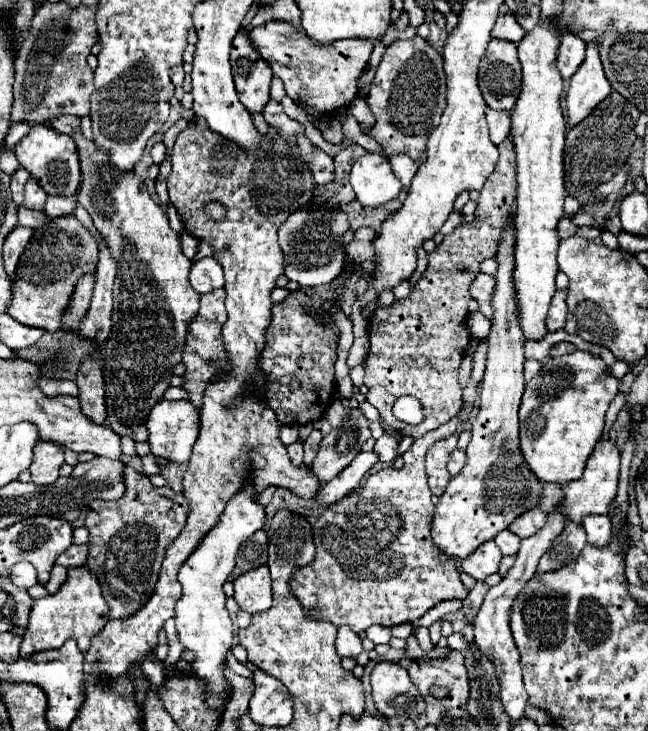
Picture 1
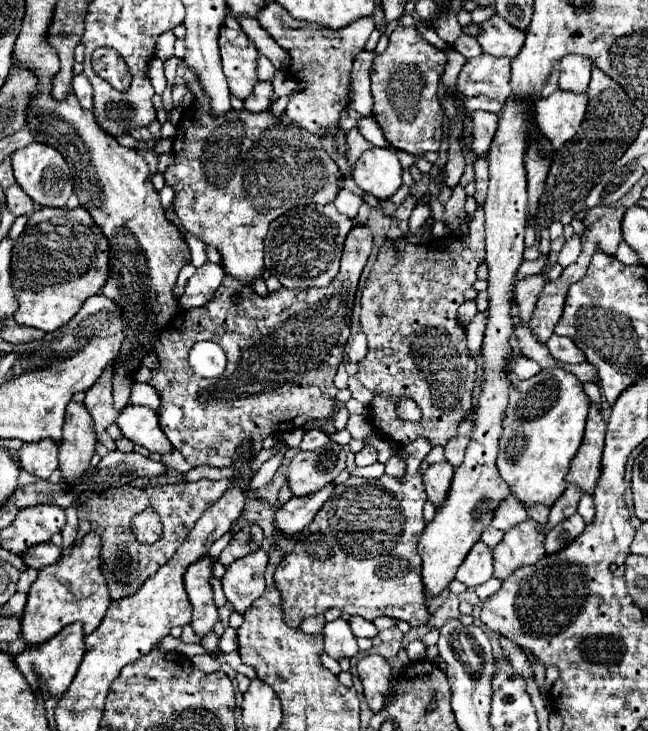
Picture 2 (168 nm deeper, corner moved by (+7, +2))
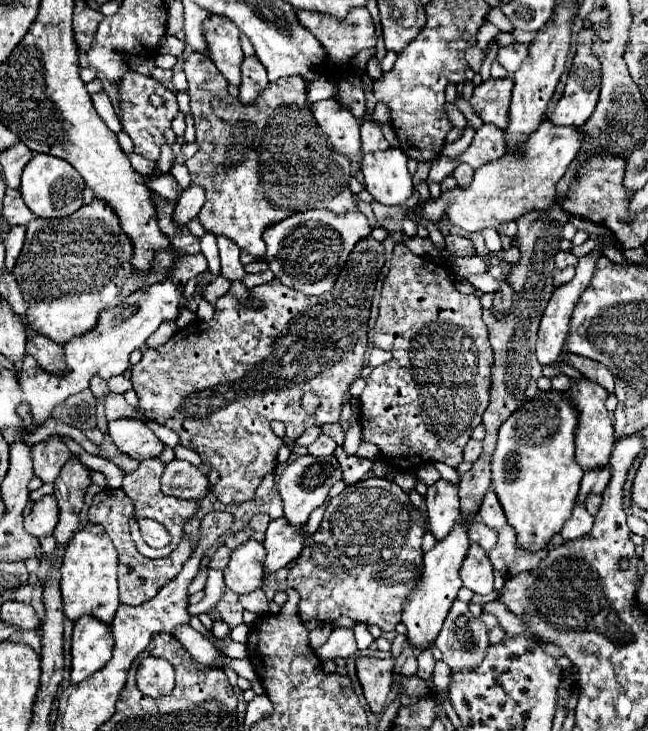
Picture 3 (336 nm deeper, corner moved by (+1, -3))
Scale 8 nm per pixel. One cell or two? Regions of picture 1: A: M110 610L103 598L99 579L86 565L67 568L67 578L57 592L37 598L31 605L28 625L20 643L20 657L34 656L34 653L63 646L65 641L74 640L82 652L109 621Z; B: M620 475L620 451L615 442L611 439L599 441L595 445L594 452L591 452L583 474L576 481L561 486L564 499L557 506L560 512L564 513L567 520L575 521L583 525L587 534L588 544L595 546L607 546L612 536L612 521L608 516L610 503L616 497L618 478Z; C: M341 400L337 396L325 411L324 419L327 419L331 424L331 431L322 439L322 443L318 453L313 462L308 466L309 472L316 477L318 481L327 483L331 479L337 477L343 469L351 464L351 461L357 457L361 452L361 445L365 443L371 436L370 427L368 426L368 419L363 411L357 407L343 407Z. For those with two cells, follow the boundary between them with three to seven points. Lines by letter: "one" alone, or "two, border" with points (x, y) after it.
A: one
B: two, border (607, 515), (590, 513), (580, 521), (580, 524)
C: one

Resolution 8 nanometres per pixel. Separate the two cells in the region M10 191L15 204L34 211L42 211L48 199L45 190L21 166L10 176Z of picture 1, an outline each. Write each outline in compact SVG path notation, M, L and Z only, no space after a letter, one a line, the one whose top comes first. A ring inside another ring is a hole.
M19 166L17 170L10 176L10 191L12 200L18 206L22 206L24 200L24 187L30 176L28 171Z
M30 178L24 187L24 200L21 207L34 211L42 211L46 199L48 199L48 196L45 190L33 178Z

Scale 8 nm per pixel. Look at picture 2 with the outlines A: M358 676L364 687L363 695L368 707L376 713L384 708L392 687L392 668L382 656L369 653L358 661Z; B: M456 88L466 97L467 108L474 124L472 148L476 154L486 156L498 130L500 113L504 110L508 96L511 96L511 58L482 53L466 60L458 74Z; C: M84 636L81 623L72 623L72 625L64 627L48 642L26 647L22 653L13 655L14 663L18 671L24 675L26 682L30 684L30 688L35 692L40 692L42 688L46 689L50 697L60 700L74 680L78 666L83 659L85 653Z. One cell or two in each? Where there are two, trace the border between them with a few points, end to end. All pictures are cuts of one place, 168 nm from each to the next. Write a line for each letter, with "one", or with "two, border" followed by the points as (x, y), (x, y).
A: one
B: two, border (470, 113), (473, 110), (480, 109), (492, 112), (498, 116)
C: one

